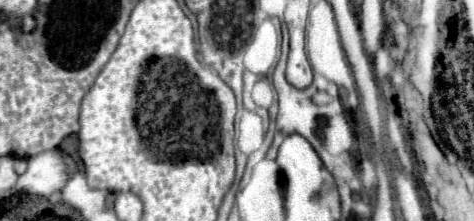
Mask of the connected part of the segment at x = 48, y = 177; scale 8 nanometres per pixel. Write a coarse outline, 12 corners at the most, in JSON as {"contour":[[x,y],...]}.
{"contour":[[61,149],[27,159],[17,189],[49,197],[67,185]]}

